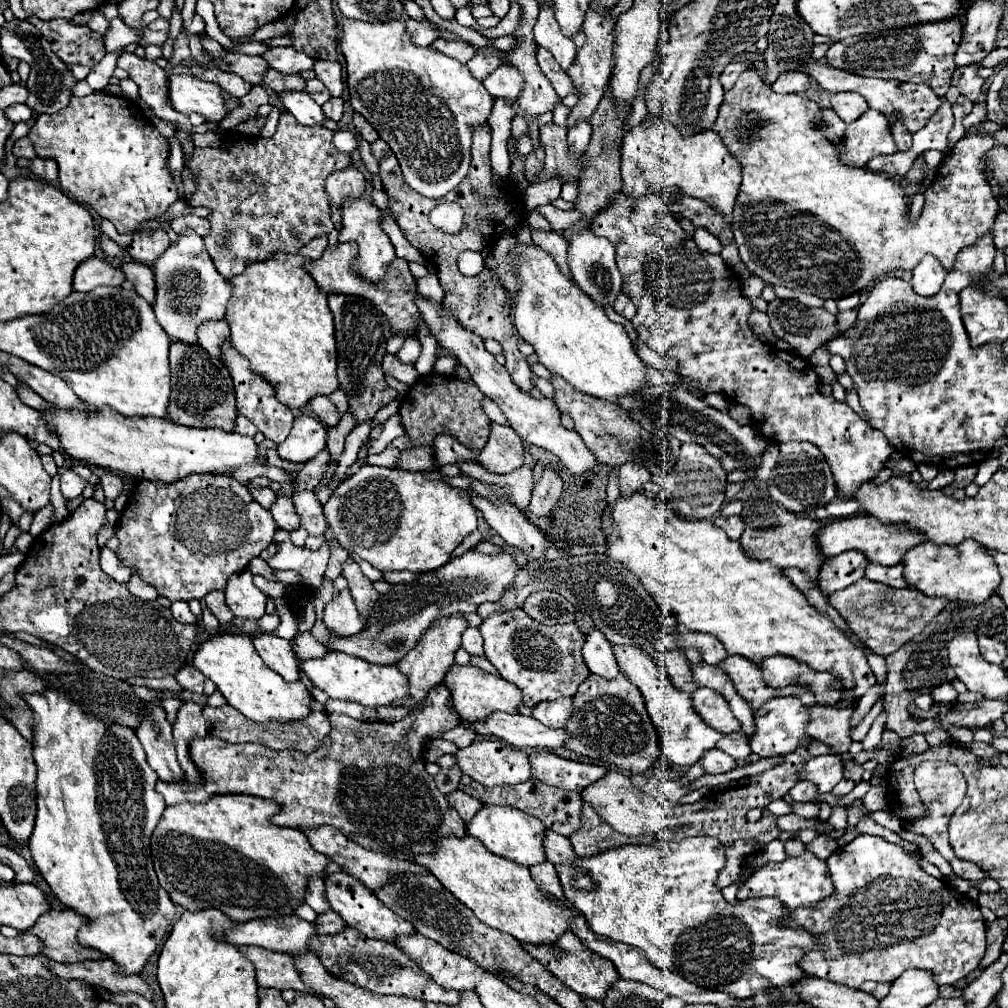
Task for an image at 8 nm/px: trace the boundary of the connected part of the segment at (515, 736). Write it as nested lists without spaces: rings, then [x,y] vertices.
[[[497,712],[485,722],[467,724],[477,734],[497,736],[519,750],[541,748],[541,750],[557,750],[567,742],[567,732],[563,728],[547,728],[533,716],[521,714],[505,714]]]

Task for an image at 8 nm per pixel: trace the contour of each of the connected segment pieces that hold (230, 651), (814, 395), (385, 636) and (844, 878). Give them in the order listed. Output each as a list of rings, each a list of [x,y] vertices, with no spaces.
[[[231,633],[217,634],[209,638],[201,650],[195,652],[193,656],[193,666],[199,668],[209,680],[215,682],[217,690],[225,696],[225,700],[237,708],[245,718],[267,724],[269,720],[273,722],[295,722],[303,720],[311,712],[311,702],[313,696],[305,688],[301,680],[297,682],[287,682],[283,676],[273,672],[261,656],[253,648],[254,634]]]
[[[619,192],[619,194],[615,194],[613,204],[609,204],[605,210],[601,210],[601,212],[595,216],[595,220],[591,222],[591,228],[593,228],[593,232],[595,232],[597,236],[605,236],[607,240],[611,240],[611,242],[615,244],[615,250],[617,250],[617,268],[619,268],[619,272],[623,274],[623,286],[621,286],[621,290],[623,290],[623,292],[633,300],[633,304],[637,306],[635,320],[631,320],[631,322],[635,324],[635,330],[637,330],[639,338],[641,338],[649,348],[653,348],[659,356],[675,356],[675,360],[677,360],[677,364],[679,364],[679,374],[685,376],[685,378],[691,378],[691,380],[695,382],[695,386],[697,386],[703,394],[709,394],[709,392],[723,392],[723,394],[727,394],[729,398],[733,396],[733,400],[735,400],[737,404],[749,406],[751,416],[753,416],[753,426],[755,426],[759,432],[763,432],[763,436],[765,436],[769,442],[779,442],[779,444],[783,444],[783,442],[789,442],[789,440],[809,440],[811,444],[819,446],[821,450],[833,450],[833,452],[837,452],[837,454],[833,454],[833,460],[829,458],[829,466],[831,472],[833,472],[835,484],[837,484],[837,498],[851,500],[853,494],[855,494],[855,490],[859,490],[859,486],[861,486],[863,482],[875,478],[877,472],[885,468],[885,460],[887,460],[887,458],[891,456],[891,452],[893,452],[893,448],[891,448],[891,444],[887,442],[887,438],[885,438],[879,430],[869,428],[869,424],[867,424],[865,420],[861,420],[845,402],[837,402],[833,396],[823,396],[823,394],[819,392],[819,378],[817,378],[817,374],[811,370],[813,366],[811,366],[809,360],[805,360],[805,358],[801,358],[801,356],[797,356],[797,354],[781,352],[781,350],[777,350],[777,348],[773,348],[773,346],[767,346],[767,344],[763,344],[763,342],[755,336],[755,332],[751,332],[751,326],[749,326],[747,318],[749,318],[749,314],[753,312],[753,306],[751,306],[751,302],[747,300],[747,296],[743,296],[739,278],[731,272],[731,268],[725,264],[725,260],[723,260],[719,254],[701,252],[701,250],[697,248],[693,236],[687,234],[687,232],[681,228],[681,224],[677,222],[677,218],[673,218],[673,216],[669,216],[669,212],[665,212],[665,198],[663,198],[663,196],[659,196],[659,194],[655,196],[655,194],[653,194],[653,196],[645,196],[645,198],[641,198],[641,200],[631,200],[631,198],[627,198],[623,192]]]
[[[469,550],[461,558],[453,558],[439,570],[421,574],[409,584],[395,584],[393,592],[383,594],[377,600],[369,626],[363,632],[355,636],[331,634],[321,618],[317,618],[311,634],[319,644],[327,646],[329,650],[345,652],[375,664],[397,664],[419,642],[421,634],[429,628],[433,620],[457,612],[475,612],[483,602],[499,602],[503,592],[513,584],[519,568],[521,566],[515,562],[515,554],[479,554],[475,550]]]
[[[859,834],[851,844],[835,850],[827,858],[835,892],[813,908],[791,912],[789,922],[793,926],[803,926],[819,942],[819,948],[805,952],[799,960],[803,972],[849,988],[859,988],[867,980],[893,982],[909,968],[931,970],[937,984],[955,984],[973,972],[985,956],[985,920],[979,908],[965,894],[929,876],[919,866],[921,860],[921,852],[909,854],[903,846],[869,834]]]

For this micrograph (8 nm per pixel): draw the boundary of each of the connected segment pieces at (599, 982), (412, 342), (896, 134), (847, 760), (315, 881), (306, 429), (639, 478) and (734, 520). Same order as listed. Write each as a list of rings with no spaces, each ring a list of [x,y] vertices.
[[[571,932],[561,936],[561,940],[557,944],[551,944],[551,946],[523,944],[523,948],[535,960],[539,960],[555,978],[559,978],[567,988],[577,992],[581,998],[593,998],[597,1002],[603,1002],[611,984],[615,984],[615,980],[619,980],[619,974],[615,972],[615,966],[611,964],[611,960],[607,960],[607,958],[591,952],[589,948],[585,948],[583,942]]]
[[[409,336],[409,338],[405,338],[405,342],[403,342],[403,348],[397,352],[397,358],[405,364],[415,364],[417,362],[417,358],[419,358],[419,352],[421,352],[421,344],[419,344],[419,340],[417,340],[417,336]]]
[[[899,120],[893,124],[891,134],[893,134],[893,138],[895,138],[895,146],[897,146],[897,150],[905,152],[907,148],[911,148],[911,134],[907,134],[907,130],[903,128],[903,124],[899,124]]]
[[[809,706],[809,724],[807,734],[811,738],[823,740],[825,744],[835,746],[843,754],[845,778],[861,782],[863,768],[855,768],[853,758],[849,756],[851,746],[851,726],[849,718],[853,714],[853,706],[835,708],[835,706]]]
[[[311,876],[309,878],[309,886],[307,886],[307,894],[305,894],[305,902],[317,912],[323,914],[327,912],[331,906],[325,900],[325,882],[319,876]]]
[[[313,414],[297,416],[291,434],[279,444],[277,454],[285,460],[305,462],[315,458],[327,444],[327,428]]]
[[[627,462],[619,468],[619,490],[621,496],[631,496],[641,490],[641,486],[651,478],[649,470],[641,464]]]
[[[717,516],[713,520],[715,526],[723,528],[725,534],[731,538],[731,540],[739,540],[741,534],[743,534],[743,520],[741,516],[729,516],[729,518],[723,518],[723,516]]]

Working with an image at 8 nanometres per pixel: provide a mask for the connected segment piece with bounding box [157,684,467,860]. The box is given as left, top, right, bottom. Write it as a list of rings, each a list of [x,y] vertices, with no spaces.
[[[439,684],[435,686],[427,698],[421,710],[413,710],[397,724],[387,722],[363,722],[349,718],[345,714],[331,714],[331,734],[321,744],[317,752],[311,756],[305,756],[295,750],[271,750],[261,744],[231,744],[223,742],[213,736],[195,738],[191,742],[191,758],[197,764],[197,768],[205,774],[203,786],[193,786],[187,780],[177,784],[157,782],[157,792],[163,794],[167,806],[175,806],[181,802],[191,804],[205,804],[209,798],[219,794],[253,794],[261,798],[269,798],[281,806],[281,814],[273,816],[273,824],[277,826],[291,826],[291,828],[315,828],[315,826],[333,826],[341,830],[345,836],[361,844],[363,848],[369,848],[373,852],[381,852],[385,856],[401,858],[401,860],[413,860],[419,854],[433,854],[437,848],[437,842],[455,836],[463,838],[467,836],[463,818],[455,808],[449,806],[447,798],[437,790],[435,778],[425,770],[425,746],[431,740],[441,738],[447,730],[455,728],[461,718],[447,706],[451,692]]]

